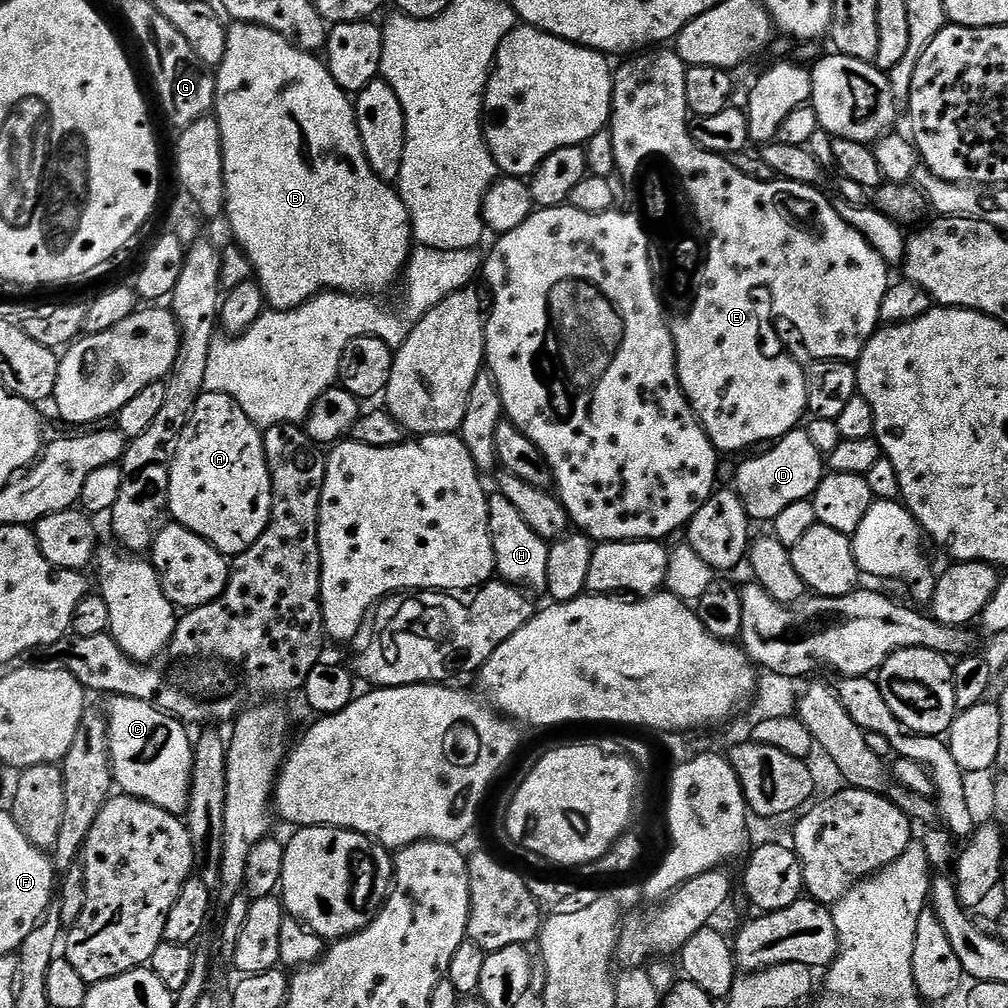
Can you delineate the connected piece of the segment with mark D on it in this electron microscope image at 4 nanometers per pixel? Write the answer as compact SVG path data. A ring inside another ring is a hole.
M806 430L787 432L782 439L760 451L752 454L757 456L752 456L737 466L734 491L739 494L742 506L753 521L770 522L775 516L782 514L786 506L812 499L818 486L824 481L826 460L818 446L810 442L810 434Z

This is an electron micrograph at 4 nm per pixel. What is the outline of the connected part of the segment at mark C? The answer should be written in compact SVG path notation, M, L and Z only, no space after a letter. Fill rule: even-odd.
M112 696L110 702L112 705L106 708L106 715L115 787L123 795L137 796L183 817L188 810L188 791L192 785L194 740L188 737L189 729L147 700Z

